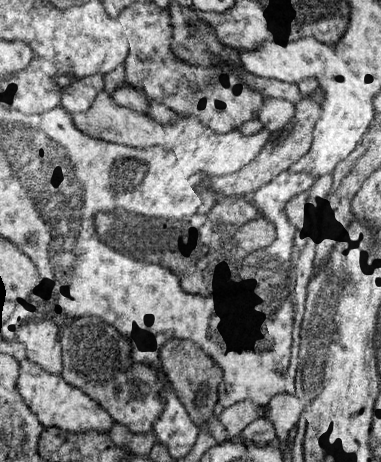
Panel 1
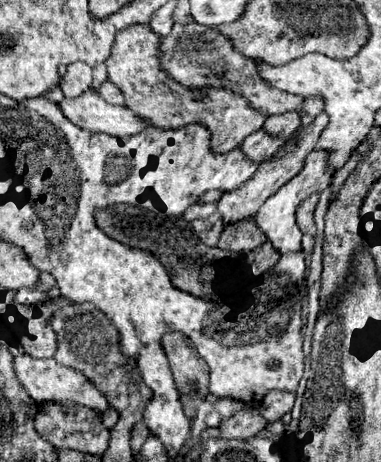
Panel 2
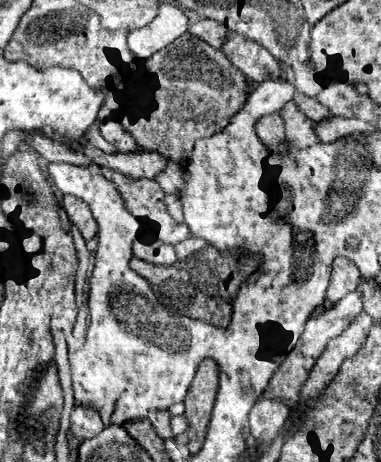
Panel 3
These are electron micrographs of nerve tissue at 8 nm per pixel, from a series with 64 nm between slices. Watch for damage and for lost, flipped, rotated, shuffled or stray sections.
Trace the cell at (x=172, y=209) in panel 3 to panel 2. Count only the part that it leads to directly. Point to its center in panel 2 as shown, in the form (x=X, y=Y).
(x=199, y=210)

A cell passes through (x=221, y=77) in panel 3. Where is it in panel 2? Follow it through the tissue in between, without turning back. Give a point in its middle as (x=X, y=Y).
(x=193, y=55)

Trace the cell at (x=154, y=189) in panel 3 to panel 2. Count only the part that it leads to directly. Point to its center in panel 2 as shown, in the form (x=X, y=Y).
(x=289, y=160)

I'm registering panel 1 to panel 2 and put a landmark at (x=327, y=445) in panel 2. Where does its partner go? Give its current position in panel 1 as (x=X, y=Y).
(x=318, y=424)

